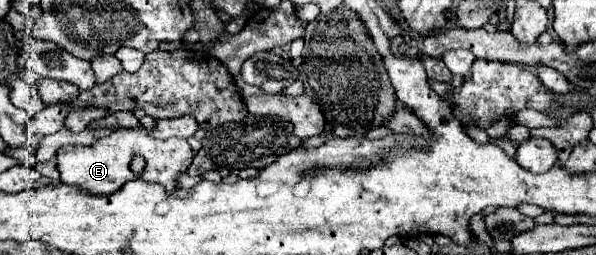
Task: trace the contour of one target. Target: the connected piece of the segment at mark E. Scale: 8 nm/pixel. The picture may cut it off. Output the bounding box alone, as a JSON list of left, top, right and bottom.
[56,126,194,196]

